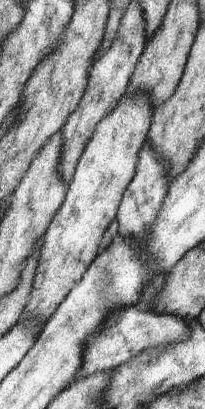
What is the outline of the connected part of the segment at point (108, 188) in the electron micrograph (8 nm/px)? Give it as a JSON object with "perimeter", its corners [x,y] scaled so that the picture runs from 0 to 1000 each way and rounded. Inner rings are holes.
{"perimeter":[[[644,225],[634,235],[605,230],[576,264],[556,264],[556,274],[537,274],[478,303],[454,340],[380,399],[317,496],[220,572],[166,709],[98,787],[176,778],[224,797],[478,631],[498,582],[571,533],[590,479],[663,425],[668,381],[722,337],[746,271],[746,254],[732,254],[712,225]]]}

